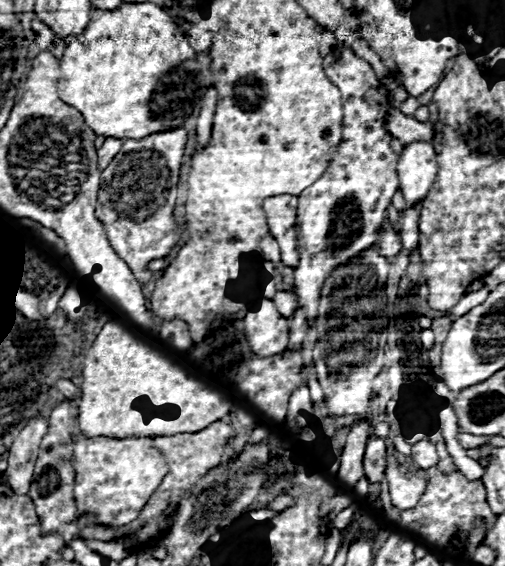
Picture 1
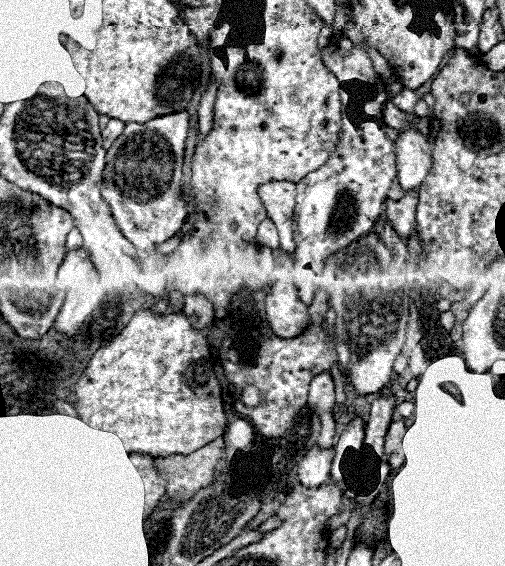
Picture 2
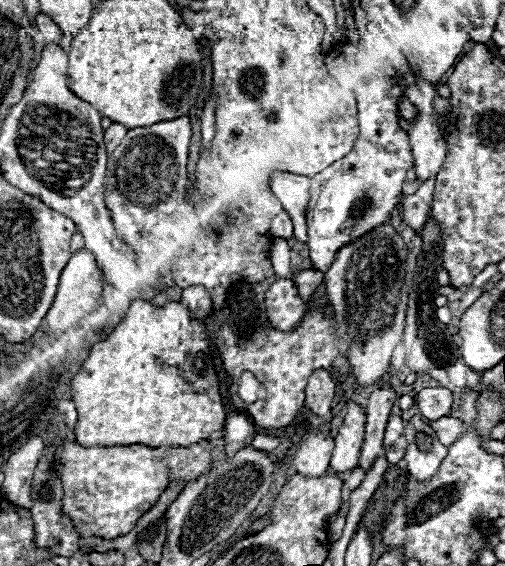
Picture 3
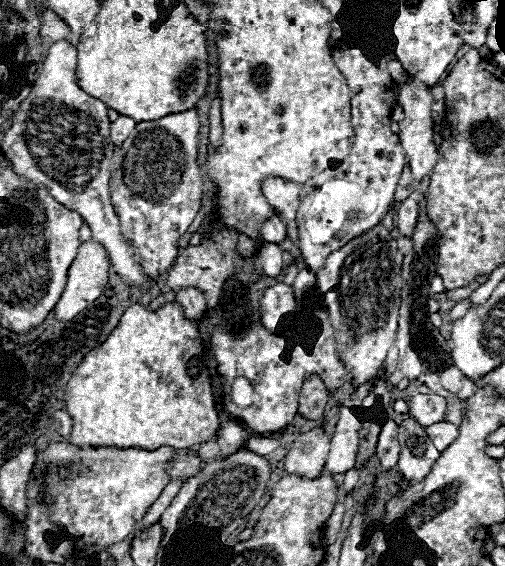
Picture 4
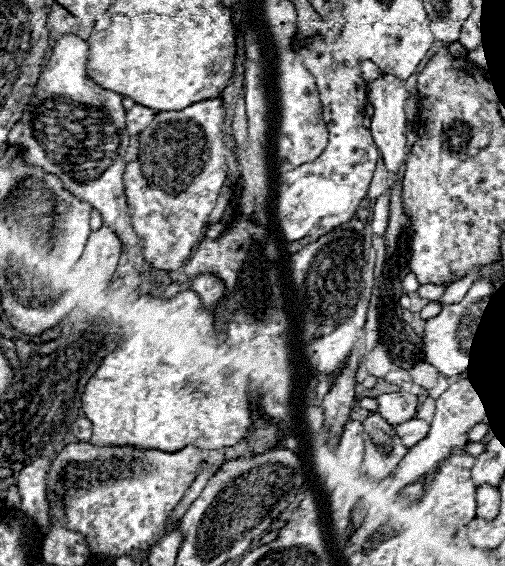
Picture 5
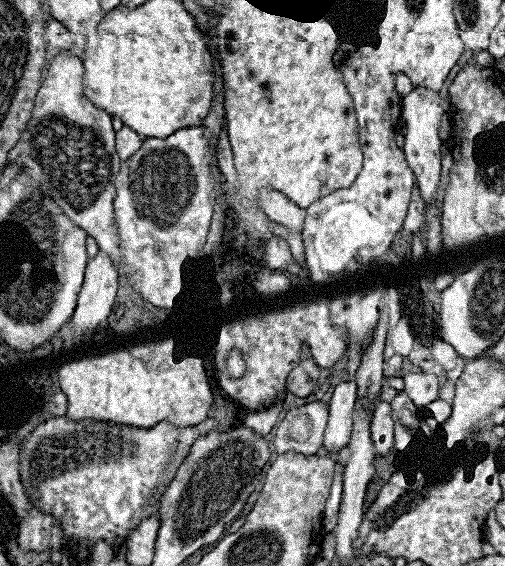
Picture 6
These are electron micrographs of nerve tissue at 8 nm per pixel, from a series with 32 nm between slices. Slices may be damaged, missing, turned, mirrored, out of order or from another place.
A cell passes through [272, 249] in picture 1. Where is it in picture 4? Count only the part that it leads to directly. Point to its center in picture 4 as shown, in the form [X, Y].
[273, 231]

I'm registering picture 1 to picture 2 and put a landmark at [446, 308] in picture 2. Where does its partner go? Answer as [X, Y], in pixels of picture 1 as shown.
[425, 326]

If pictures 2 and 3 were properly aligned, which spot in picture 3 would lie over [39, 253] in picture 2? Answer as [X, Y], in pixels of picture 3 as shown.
[41, 258]

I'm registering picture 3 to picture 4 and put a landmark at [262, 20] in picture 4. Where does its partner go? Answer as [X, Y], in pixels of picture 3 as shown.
[255, 26]

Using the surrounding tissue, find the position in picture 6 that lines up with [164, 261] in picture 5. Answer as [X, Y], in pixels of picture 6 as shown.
[160, 296]

